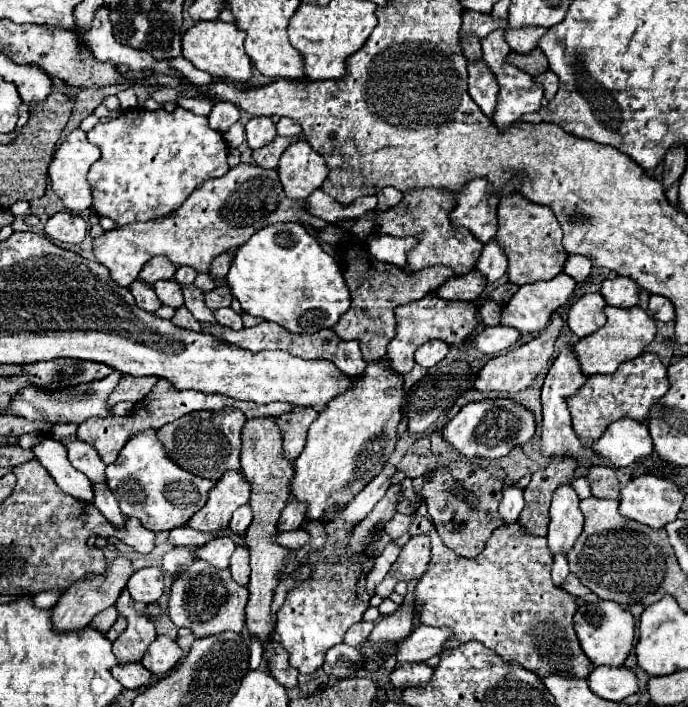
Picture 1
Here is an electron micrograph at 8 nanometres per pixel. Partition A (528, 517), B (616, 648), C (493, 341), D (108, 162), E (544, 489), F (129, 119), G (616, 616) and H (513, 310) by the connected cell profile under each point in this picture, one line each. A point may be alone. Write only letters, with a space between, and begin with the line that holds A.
A E
B G
C
D F
H

